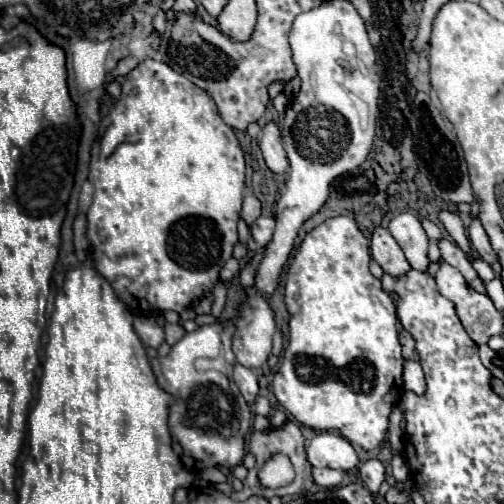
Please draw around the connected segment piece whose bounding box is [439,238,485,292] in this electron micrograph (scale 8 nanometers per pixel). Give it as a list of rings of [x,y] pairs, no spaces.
[[[443,238],[443,240],[439,240],[439,248],[441,248],[441,258],[445,262],[449,262],[451,266],[455,266],[477,292],[485,292],[481,280],[477,280],[477,272],[473,270],[473,266],[469,264],[469,260],[465,258],[465,254],[461,252],[461,248],[457,244],[453,244],[453,242],[449,242],[449,240]]]

